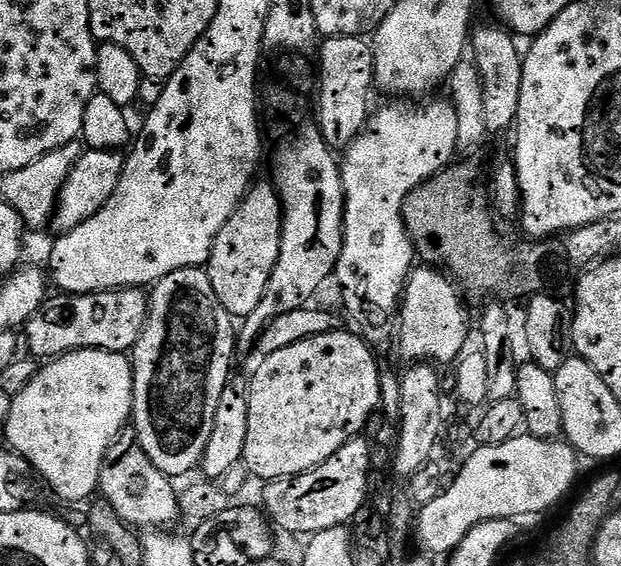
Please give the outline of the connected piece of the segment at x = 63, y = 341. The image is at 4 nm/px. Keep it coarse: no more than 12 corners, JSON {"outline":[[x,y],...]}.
{"outline":[[140,288],[49,297],[22,328],[36,360],[124,354],[148,315]]}

